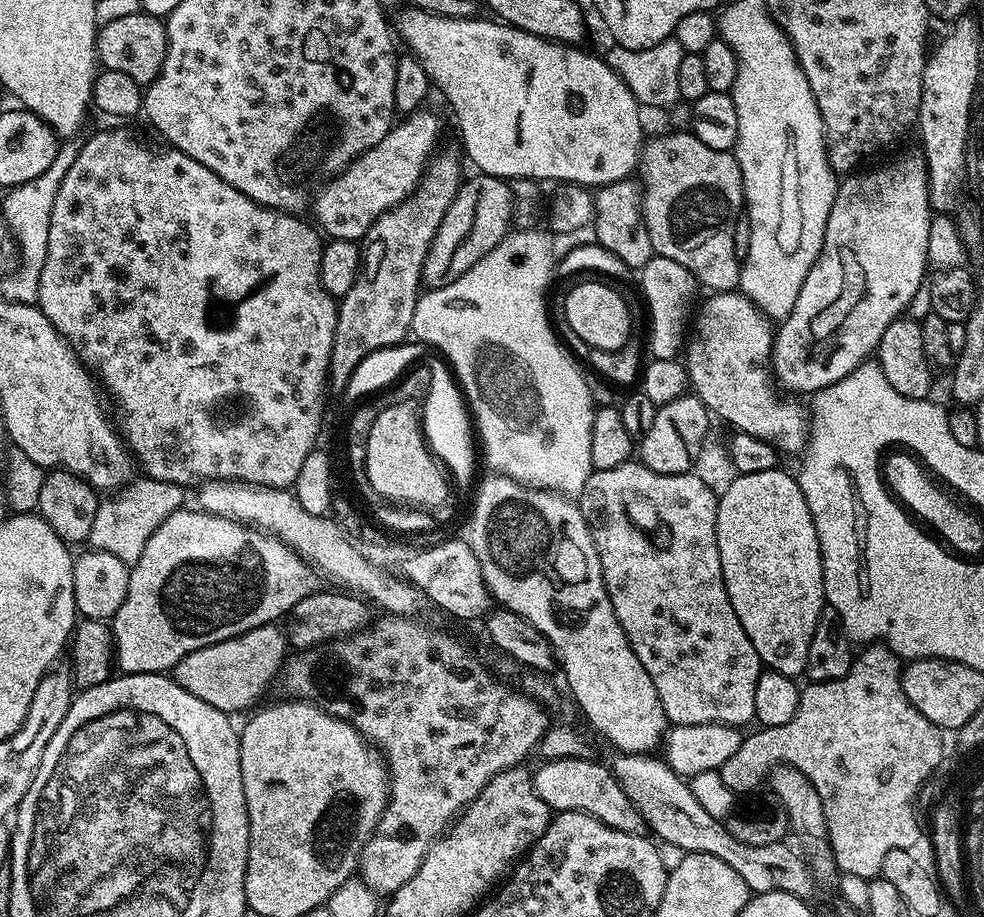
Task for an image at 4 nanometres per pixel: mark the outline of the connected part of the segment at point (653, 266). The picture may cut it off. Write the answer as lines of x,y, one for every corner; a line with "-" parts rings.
655,254
650,258
650,262
646,262
644,268
639,269
638,276
638,288
646,305
646,316
648,312
649,318
652,319
648,324
647,351
648,348
652,351
650,356
653,360
675,360
681,355
686,344
686,329
693,311
692,299
698,291
696,279
690,274
690,270
686,270
686,266
678,266
678,262

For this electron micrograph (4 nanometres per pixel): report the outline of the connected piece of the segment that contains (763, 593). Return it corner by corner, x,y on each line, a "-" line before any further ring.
777,466
770,470
762,470
762,474
746,474
745,476
737,475
736,480
732,480
728,484
728,489
723,493
719,493
716,502
716,533
718,534
718,554
722,558
722,578
724,579
724,585
726,586
726,594
730,598
730,606
734,606
734,614
738,614
738,622
742,622
742,630
746,630
746,638
750,638
750,642
754,642
754,650
758,650
760,655
760,663
765,669
777,672
778,674
786,674
793,678
799,677
803,673
806,666
806,654
810,650
810,642
814,638
814,630
818,626
818,618
820,617
820,611
826,607
826,601
824,599
824,571
822,570
822,554
820,553
820,543
818,542
818,534
814,530
814,518
810,518
810,506
806,506
806,498
802,498
802,490
800,489
799,479
795,475
792,476
788,472
783,472
783,467

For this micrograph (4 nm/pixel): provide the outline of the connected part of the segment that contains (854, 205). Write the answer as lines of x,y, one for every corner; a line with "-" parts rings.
923,155
900,156
897,160
882,165
881,168
872,168
869,172
864,171
857,170
845,175
839,181
834,206
830,206
830,218
826,218
826,234
822,242
822,250
818,254
814,266
810,266
810,274
806,274
806,282
802,282
802,290
798,290
798,298
794,301
794,310
790,310
790,314
774,332
770,368
774,373
777,385
792,394
800,394
796,392
808,392
807,394
821,392
826,386
846,378
859,364
865,363
882,342
882,334
886,334
886,326
890,326
890,322
894,322
901,314
906,313
908,303
914,294
917,294
918,290
925,287
926,284
924,271
930,268
927,242
929,241
931,220
934,213
928,198
928,168
924,165

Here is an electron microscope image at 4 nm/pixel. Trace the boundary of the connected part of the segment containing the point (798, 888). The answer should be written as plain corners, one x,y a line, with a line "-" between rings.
617,751
614,756
610,760
610,767
618,786
626,790
626,798
634,802
634,806
640,811
640,817
644,819
647,831
657,841
678,846
685,854
697,852
722,858
722,862
727,862
734,866
734,870
738,870
749,893
781,892
794,894
794,898
799,900
813,899
818,881
812,877
804,857
791,843
744,844
734,838
734,834
730,834
723,819
712,816
708,809
711,807
705,801
694,798
691,783
677,774
669,764
665,764
663,759
639,752

